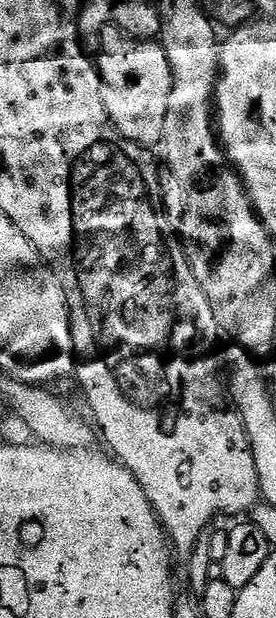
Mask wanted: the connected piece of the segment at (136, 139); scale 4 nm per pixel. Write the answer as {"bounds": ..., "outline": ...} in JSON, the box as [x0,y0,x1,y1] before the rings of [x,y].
{"bounds":[97,26,173,149],"outline":[[[107,26],[102,29],[103,41],[99,44],[99,56],[97,55],[97,67],[99,69],[99,77],[103,83],[103,101],[105,102],[105,110],[109,114],[109,118],[113,122],[113,126],[125,139],[134,144],[140,144],[142,148],[154,149],[156,146],[162,145],[163,135],[165,134],[165,114],[169,114],[169,94],[173,90],[173,74],[169,66],[169,58],[165,54],[162,43],[155,40],[136,40],[134,36],[128,36],[126,32],[122,32],[120,28]]]}

